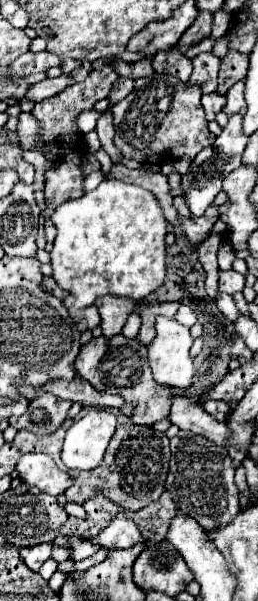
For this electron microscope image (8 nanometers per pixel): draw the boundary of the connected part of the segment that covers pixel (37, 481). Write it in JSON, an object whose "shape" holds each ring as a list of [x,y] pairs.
{"shape":[[[23,453],[17,463],[17,473],[25,485],[49,495],[59,495],[71,485],[69,473],[61,471],[47,453]]]}

